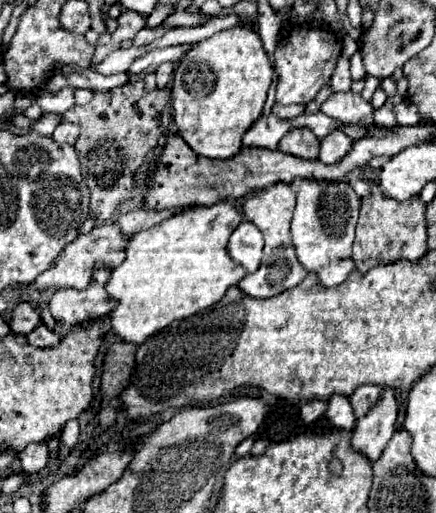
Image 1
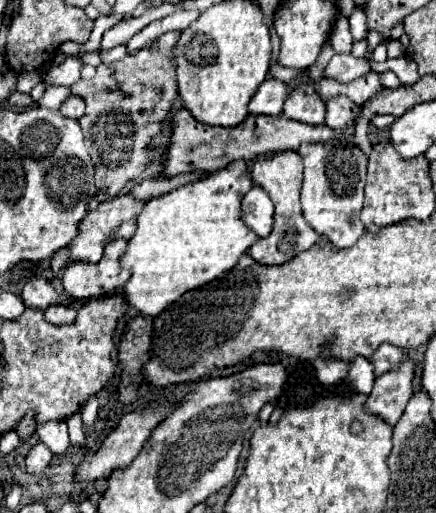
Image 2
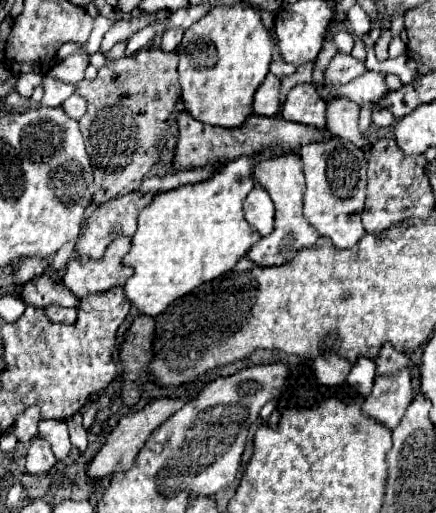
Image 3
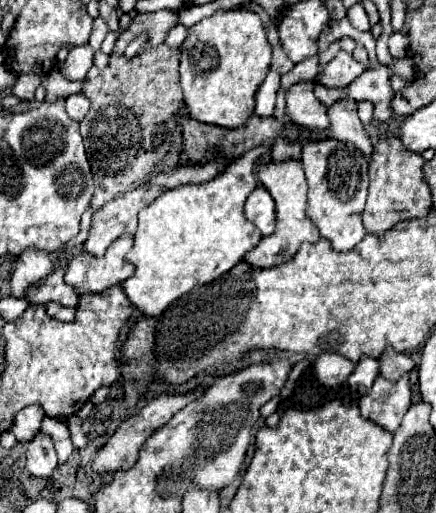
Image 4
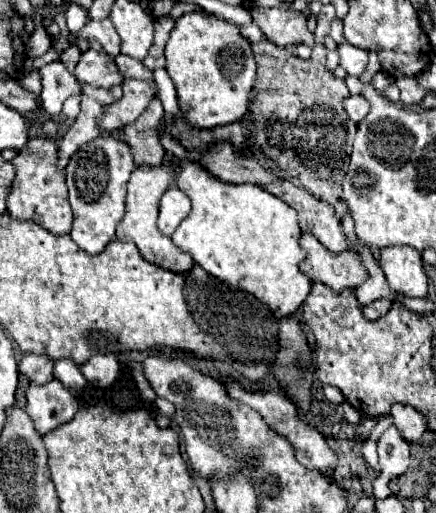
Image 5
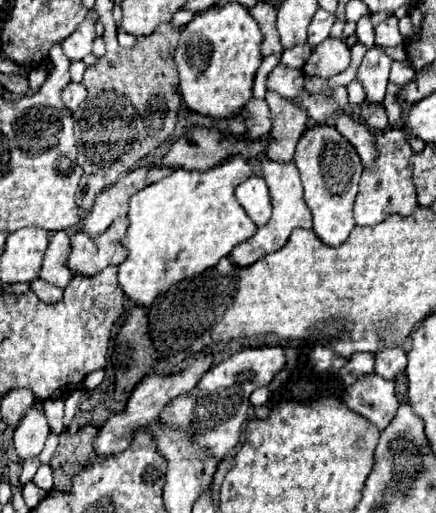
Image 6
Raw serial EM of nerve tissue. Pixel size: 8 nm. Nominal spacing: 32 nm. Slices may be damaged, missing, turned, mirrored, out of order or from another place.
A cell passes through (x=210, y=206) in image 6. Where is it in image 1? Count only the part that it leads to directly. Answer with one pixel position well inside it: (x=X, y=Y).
(x=180, y=267)

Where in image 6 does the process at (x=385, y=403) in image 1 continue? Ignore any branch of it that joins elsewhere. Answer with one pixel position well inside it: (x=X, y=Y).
(x=375, y=399)

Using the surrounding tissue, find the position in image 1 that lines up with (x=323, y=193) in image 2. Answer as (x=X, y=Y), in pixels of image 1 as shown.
(x=314, y=230)

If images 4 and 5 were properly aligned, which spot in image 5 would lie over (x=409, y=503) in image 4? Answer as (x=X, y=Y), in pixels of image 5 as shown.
(x=26, y=503)

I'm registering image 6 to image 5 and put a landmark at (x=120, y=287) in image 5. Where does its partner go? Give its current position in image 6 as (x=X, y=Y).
(x=305, y=277)

